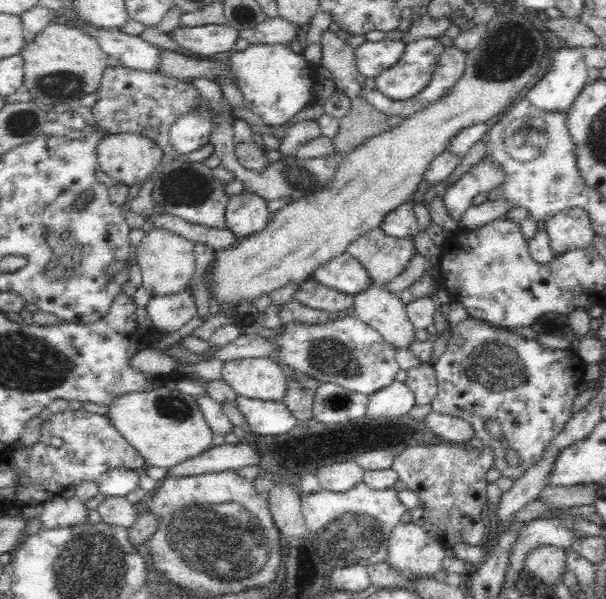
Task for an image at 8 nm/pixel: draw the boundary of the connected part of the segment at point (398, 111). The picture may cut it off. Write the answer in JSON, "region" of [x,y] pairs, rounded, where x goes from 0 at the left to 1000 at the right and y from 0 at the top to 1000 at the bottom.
{"region":[[[738,77],[724,95],[708,140],[688,159],[655,169],[632,159],[622,149],[606,150],[604,147],[596,149],[594,159],[602,169],[612,170],[612,175],[629,189],[640,194],[657,192],[668,199],[686,185],[708,179],[715,169],[728,165],[764,125],[767,102],[769,87],[751,80],[751,77]]]}

